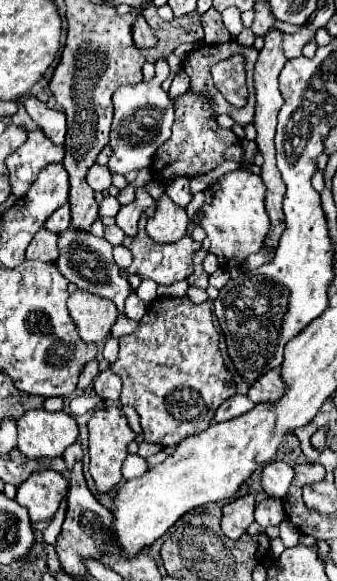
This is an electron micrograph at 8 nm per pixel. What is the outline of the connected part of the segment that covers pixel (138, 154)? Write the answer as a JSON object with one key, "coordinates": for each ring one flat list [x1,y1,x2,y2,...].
{"coordinates":[[159,60,155,64,155,76,151,82,139,82,135,86,121,86,113,94,113,106,115,106,115,116,111,124,111,142,109,146,113,148,113,154,109,158,109,170,127,174,131,170,141,170,147,168,153,160,153,154,157,148,169,140,171,136,171,126,173,126,173,102,169,100,169,94,161,88,163,80,169,76,169,66,167,60]]}

